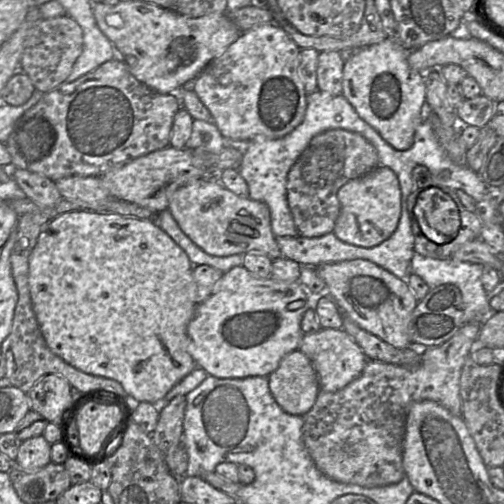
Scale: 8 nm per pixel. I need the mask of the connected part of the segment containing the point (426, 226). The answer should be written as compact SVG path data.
M436 186L419 192L413 214L423 234L436 244L450 242L460 227L455 202Z

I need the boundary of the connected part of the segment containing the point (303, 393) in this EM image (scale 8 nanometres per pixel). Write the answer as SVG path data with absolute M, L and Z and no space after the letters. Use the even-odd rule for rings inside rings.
M299 349L281 360L278 368L268 376L268 384L277 404L291 415L304 416L319 393L315 369Z

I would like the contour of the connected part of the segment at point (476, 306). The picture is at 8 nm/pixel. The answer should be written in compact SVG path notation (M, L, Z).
M414 253L410 261L410 269L411 272L418 275L430 289L442 284L456 286L462 295L464 315L467 322L478 321L479 323L484 323L489 314L492 313L489 305L490 294L485 291L481 282L483 272L482 265L461 262L453 258L434 259Z

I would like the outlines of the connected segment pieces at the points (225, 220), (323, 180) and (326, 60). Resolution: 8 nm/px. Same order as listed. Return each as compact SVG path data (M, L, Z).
M201 178L178 188L170 197L168 210L180 229L204 252L217 257L235 254L260 253L272 261L283 257L271 230L268 206L248 197L238 196L226 189L219 181Z
M334 129L313 137L287 176L287 202L298 236L320 237L333 232L340 213L338 190L349 180L364 176L379 165L375 148L358 133Z
M338 51L319 52L316 69L317 88L330 95L340 95L343 65Z

